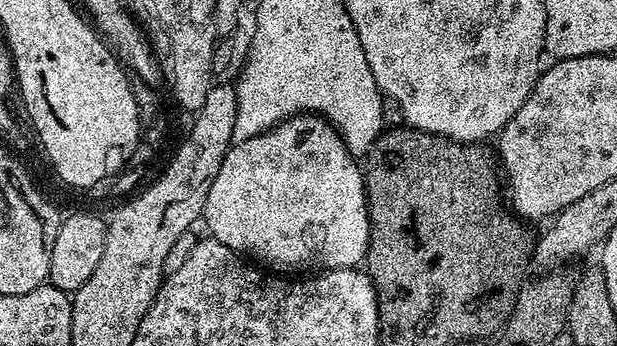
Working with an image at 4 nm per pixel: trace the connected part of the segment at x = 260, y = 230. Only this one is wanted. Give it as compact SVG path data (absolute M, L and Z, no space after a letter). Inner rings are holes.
M303 113L291 115L283 119L263 135L257 135L251 139L245 139L243 143L234 143L226 152L224 161L220 165L220 173L212 181L208 189L208 197L204 201L202 219L208 230L209 238L228 245L228 249L237 251L239 255L266 269L273 269L278 273L286 273L289 267L318 267L319 272L339 271L345 267L357 268L365 260L368 241L370 240L370 214L366 208L366 181L363 172L356 164L355 156L350 154L349 149L344 145L341 135L330 124L329 121L320 115Z

